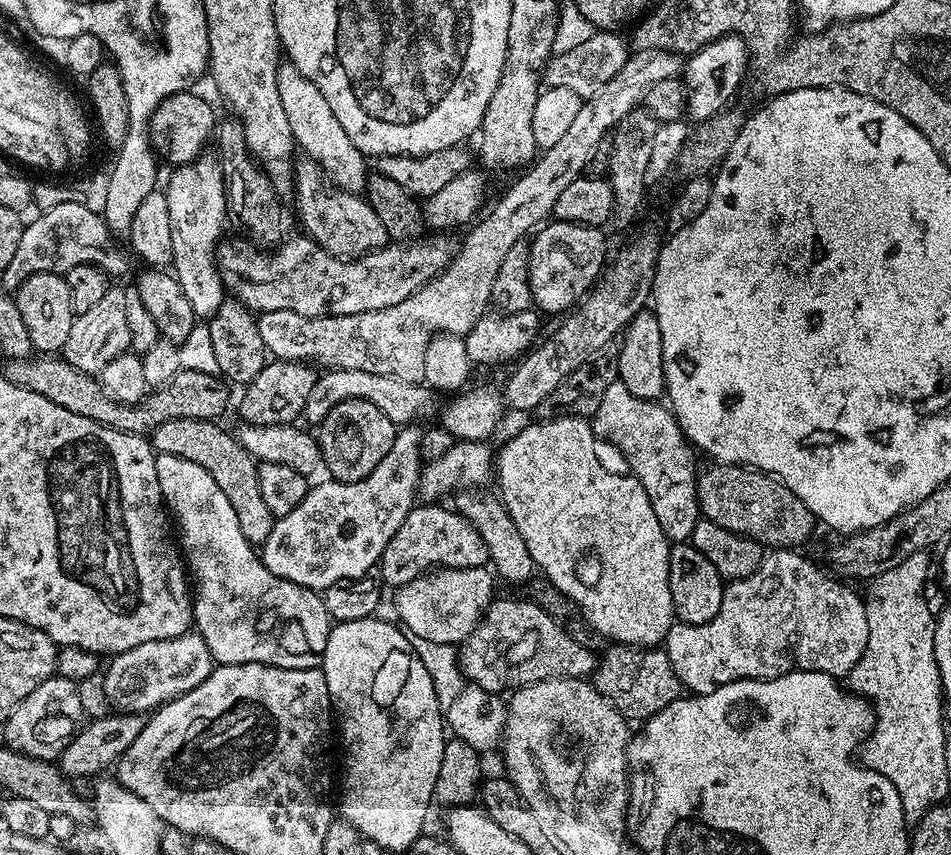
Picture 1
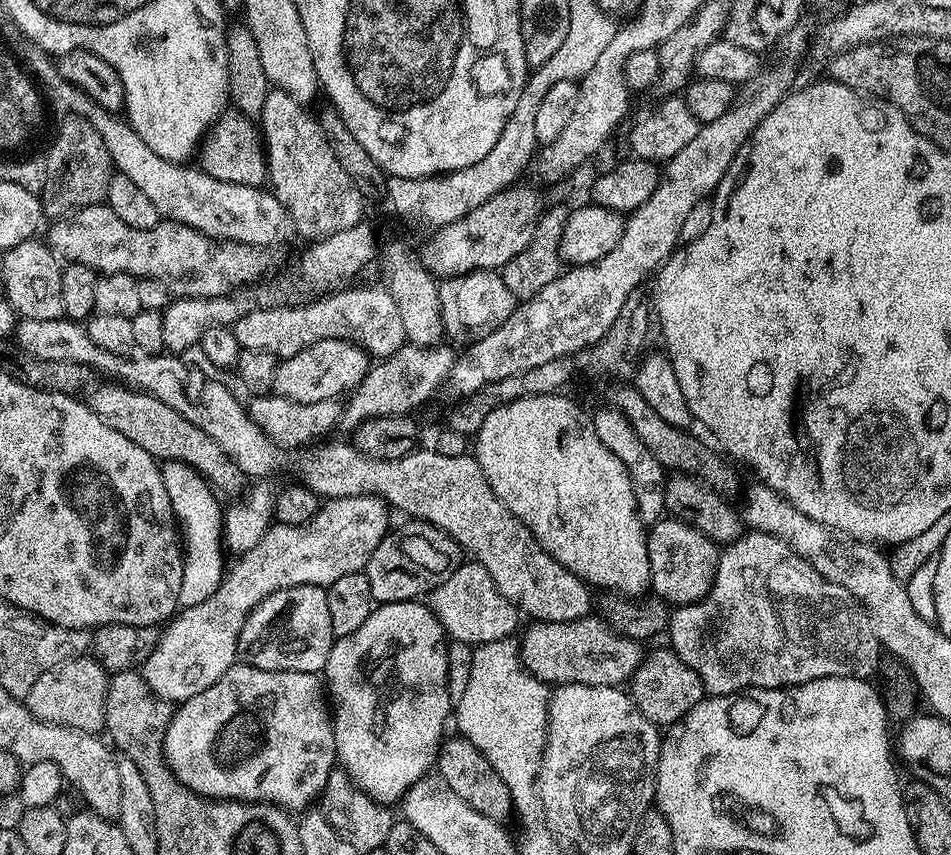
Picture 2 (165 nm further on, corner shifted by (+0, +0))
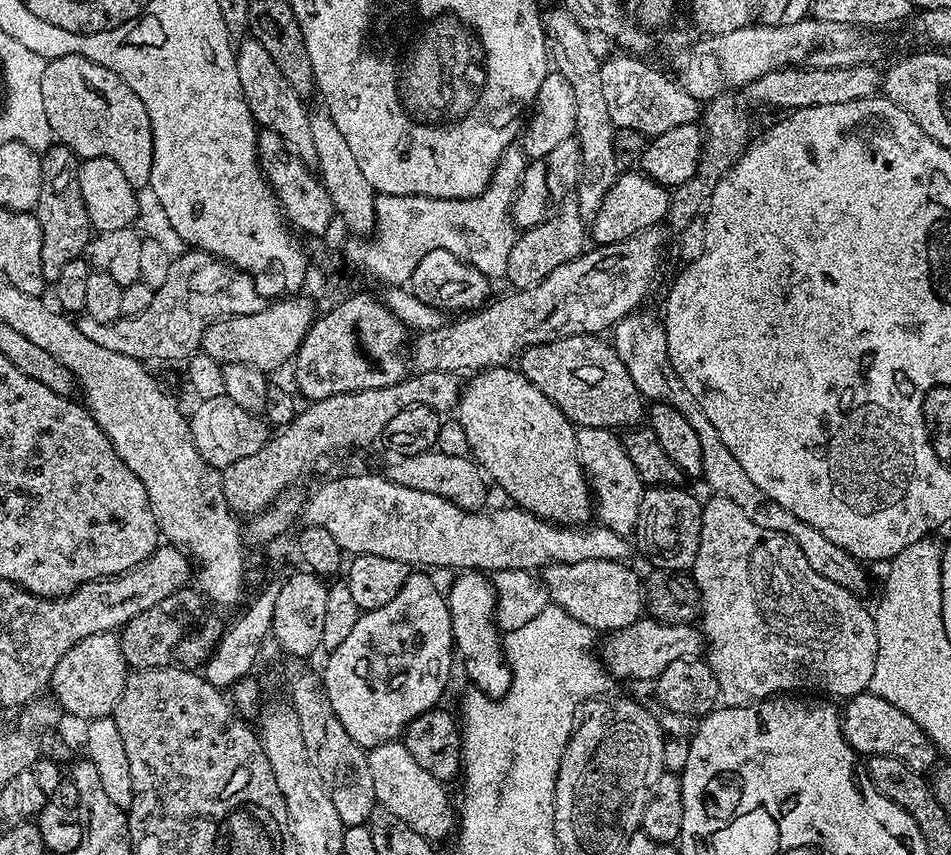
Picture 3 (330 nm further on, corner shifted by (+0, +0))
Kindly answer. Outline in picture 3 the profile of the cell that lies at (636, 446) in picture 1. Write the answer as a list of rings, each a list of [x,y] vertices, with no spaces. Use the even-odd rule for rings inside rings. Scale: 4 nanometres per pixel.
[[[586,426],[576,428],[576,449],[580,464],[594,493],[594,516],[603,527],[625,538],[639,529],[642,519],[642,498],[646,485],[640,472],[629,458],[623,439],[613,429]]]

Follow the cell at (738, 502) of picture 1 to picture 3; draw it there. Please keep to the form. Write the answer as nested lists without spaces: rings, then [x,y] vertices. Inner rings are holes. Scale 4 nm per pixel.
[[[599,335],[594,336],[567,336],[561,340],[552,340],[548,344],[534,344],[525,348],[518,357],[519,371],[566,414],[573,425],[585,428],[610,428],[613,430],[632,430],[643,425],[646,420],[646,400],[640,395],[638,386],[634,384],[630,372],[619,360],[613,345]]]

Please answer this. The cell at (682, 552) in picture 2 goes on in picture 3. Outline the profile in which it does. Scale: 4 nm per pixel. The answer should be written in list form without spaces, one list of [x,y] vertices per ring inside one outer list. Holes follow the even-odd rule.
[[[652,486],[642,498],[643,512],[638,537],[648,560],[664,574],[684,574],[696,562],[704,504],[696,501],[684,486]]]

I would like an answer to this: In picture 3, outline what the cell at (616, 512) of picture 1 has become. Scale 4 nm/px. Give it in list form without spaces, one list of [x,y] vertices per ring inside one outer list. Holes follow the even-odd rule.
[[[501,366],[499,368],[490,368],[479,374],[473,375],[472,389],[467,389],[466,395],[461,399],[458,409],[458,419],[462,430],[466,430],[466,438],[470,442],[470,456],[475,460],[477,465],[486,473],[487,479],[492,480],[509,496],[511,503],[518,508],[525,508],[527,512],[533,512],[540,519],[548,521],[550,524],[558,524],[561,526],[576,526],[587,516],[591,517],[594,512],[594,496],[590,491],[590,481],[580,464],[578,458],[578,450],[576,449],[576,428],[571,420],[566,418],[566,414],[562,414],[562,410],[558,410],[558,406],[554,406],[554,402],[550,402],[550,398],[546,398],[546,394],[542,394],[542,390],[538,390],[538,386],[534,386],[534,382],[530,382],[524,373],[512,366]]]

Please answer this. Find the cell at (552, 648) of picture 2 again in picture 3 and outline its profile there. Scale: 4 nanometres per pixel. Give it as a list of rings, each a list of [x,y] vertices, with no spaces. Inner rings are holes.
[[[641,618],[636,623],[609,635],[608,640],[599,649],[598,655],[609,677],[620,680],[648,680],[655,682],[670,666],[670,662],[694,660],[702,652],[702,633],[699,627],[691,623],[662,624],[653,618]]]

